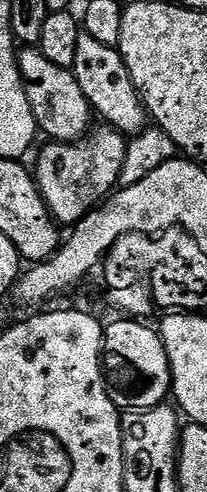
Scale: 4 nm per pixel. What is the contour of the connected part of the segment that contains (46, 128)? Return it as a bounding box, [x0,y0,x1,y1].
[18,48,92,142]

